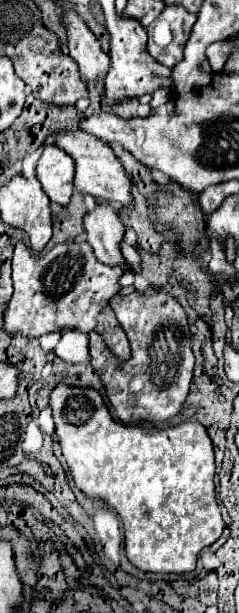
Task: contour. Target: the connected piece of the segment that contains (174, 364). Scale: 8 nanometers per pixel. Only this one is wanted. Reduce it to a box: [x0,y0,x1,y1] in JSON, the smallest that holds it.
[89,287,195,423]

